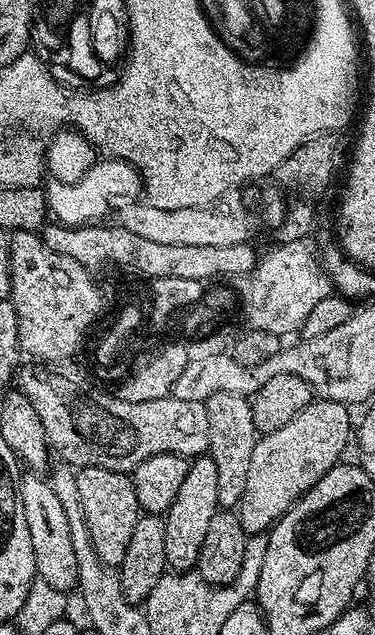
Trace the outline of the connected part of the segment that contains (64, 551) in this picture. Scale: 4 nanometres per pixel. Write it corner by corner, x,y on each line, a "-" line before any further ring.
29,472
20,479
23,516
27,516
27,532
31,532
31,552
35,552
35,568
40,581
51,584
51,588
69,592
76,587
79,576
79,564
75,564
75,547
71,545
71,528
67,525
67,516
63,513
63,503
55,496
55,488
40,473

